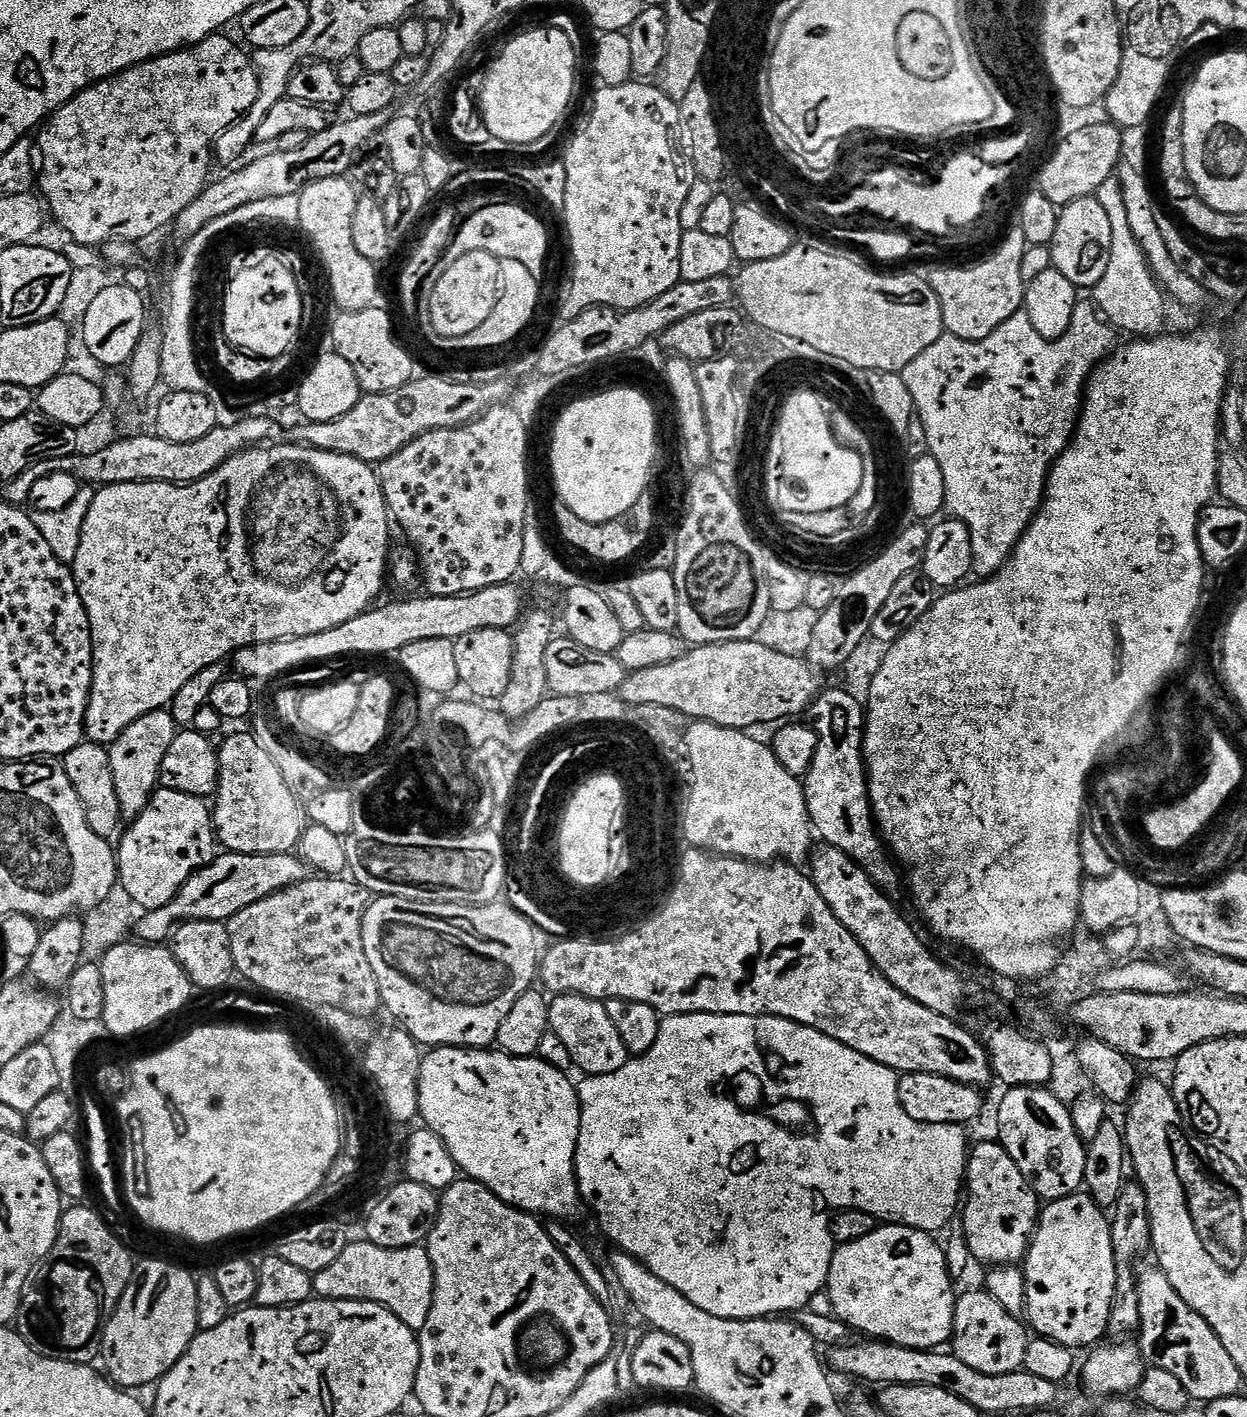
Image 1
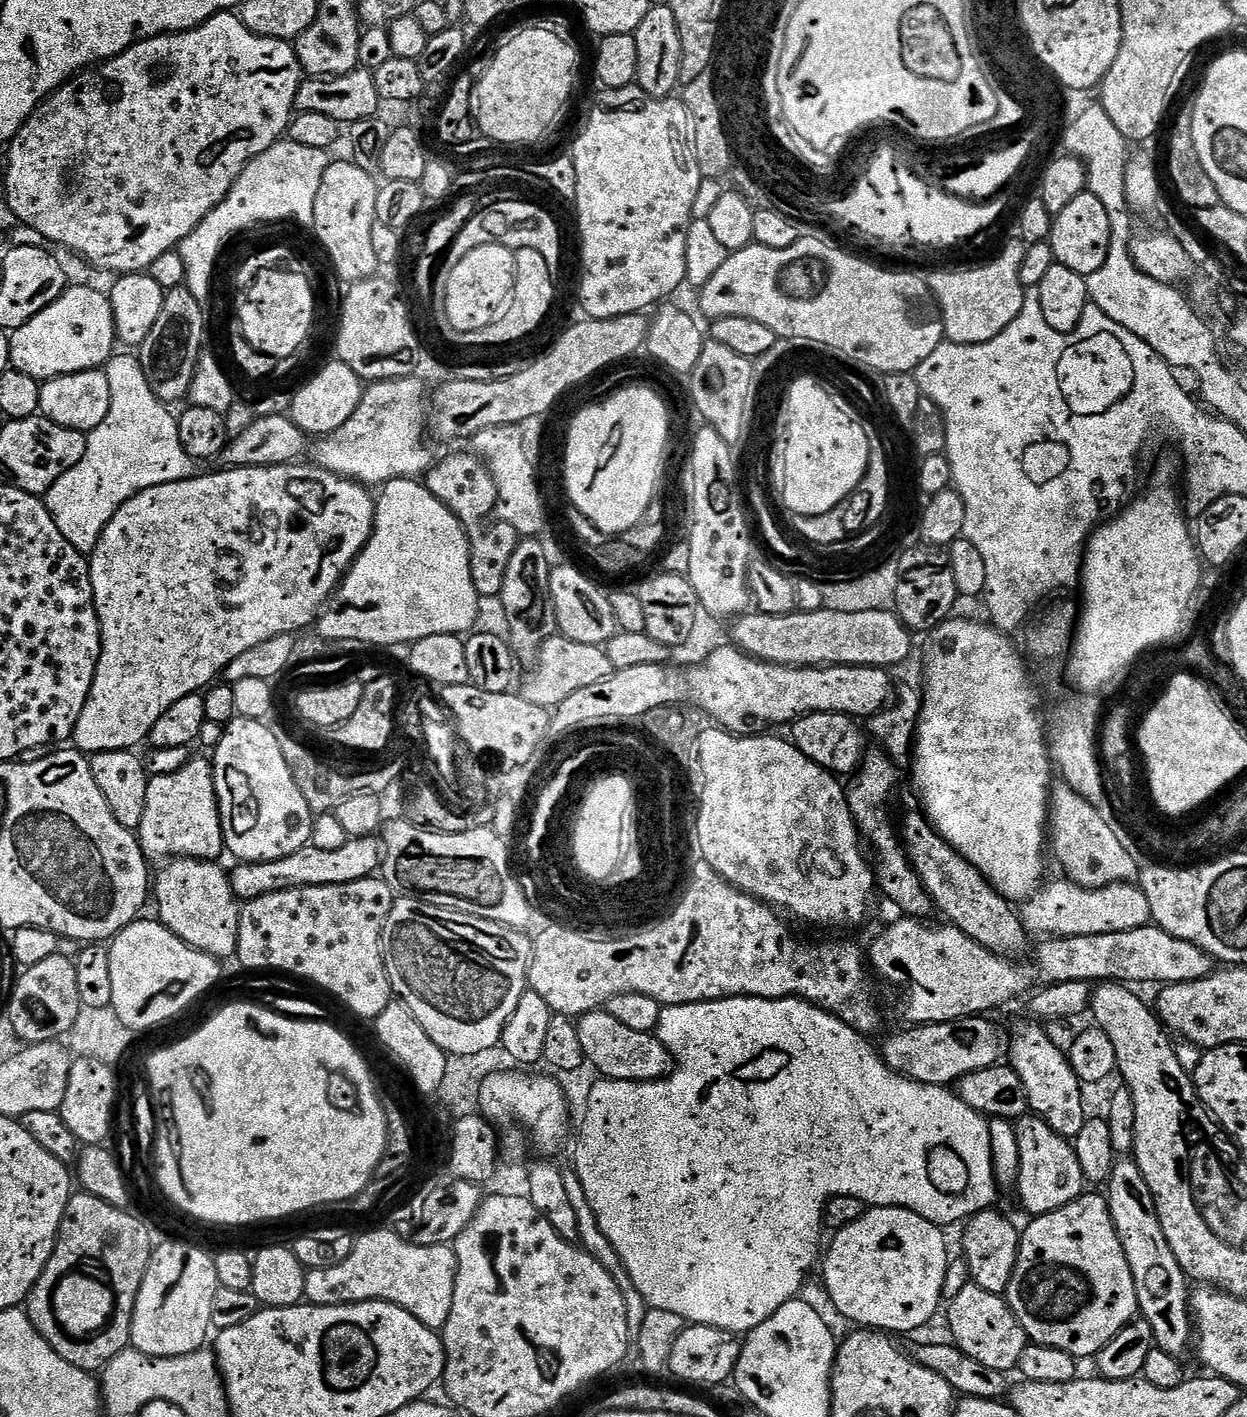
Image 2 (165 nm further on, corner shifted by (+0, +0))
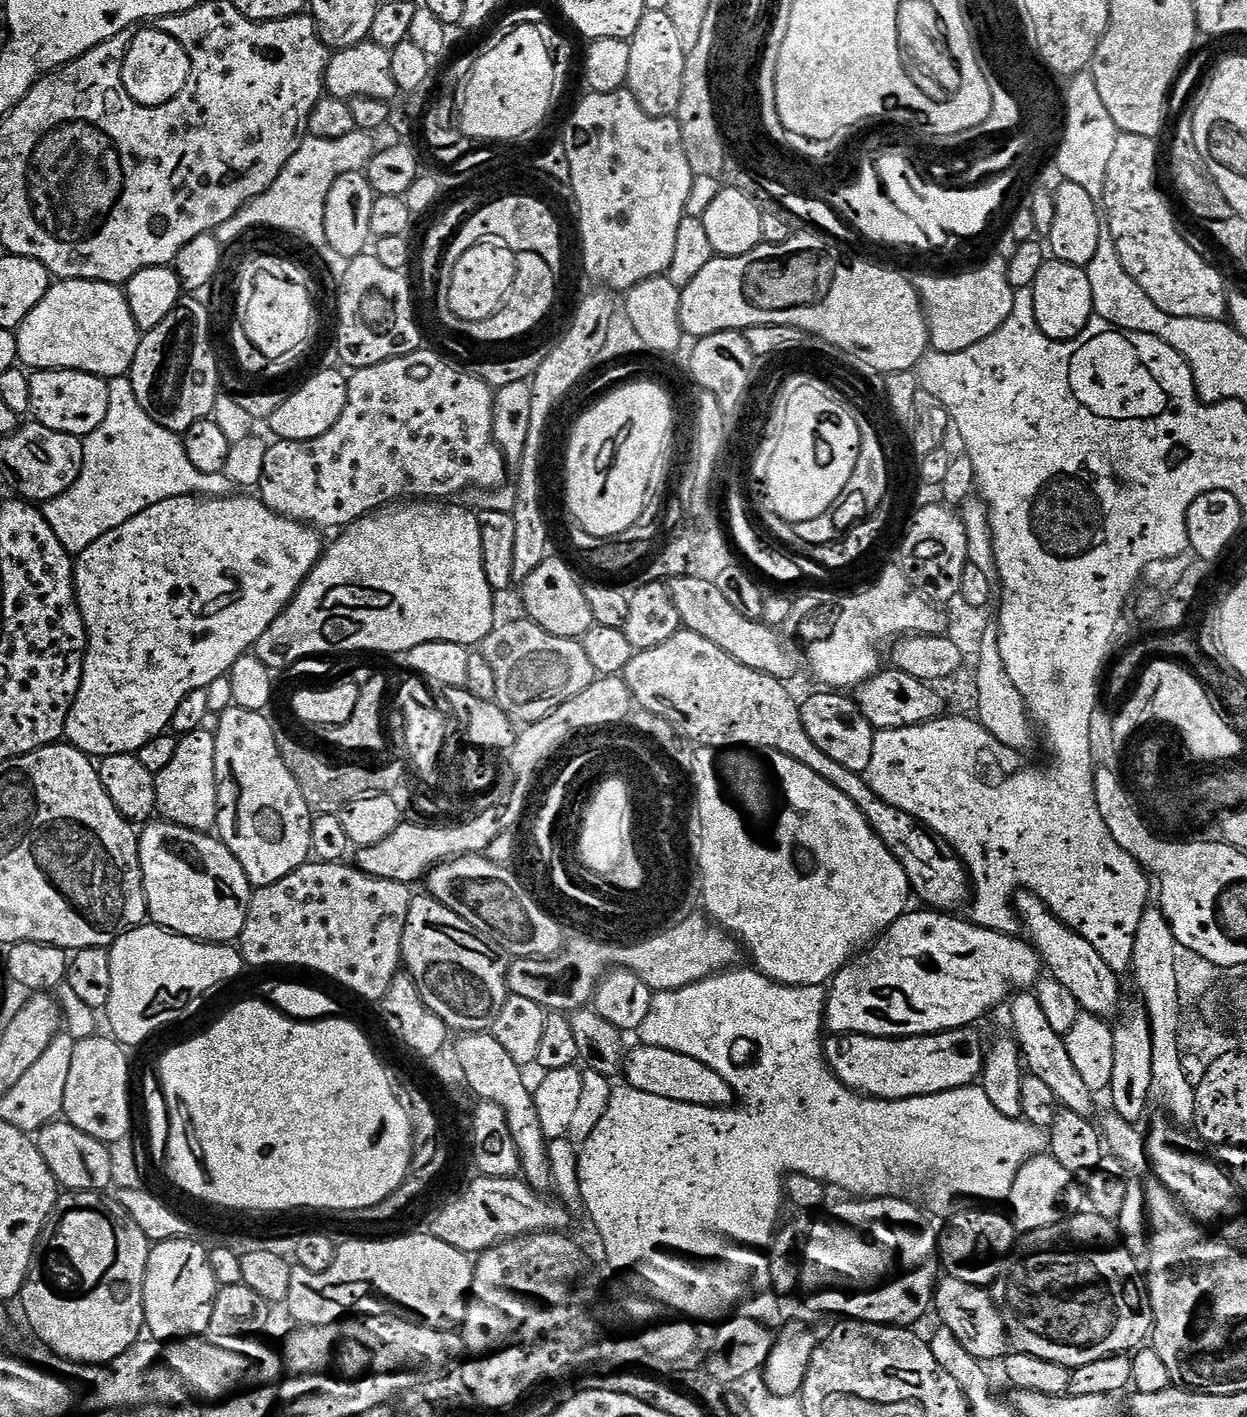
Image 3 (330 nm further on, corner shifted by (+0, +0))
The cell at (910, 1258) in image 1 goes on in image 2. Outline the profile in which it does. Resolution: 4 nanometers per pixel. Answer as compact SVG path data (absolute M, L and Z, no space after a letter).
M868 1208L844 1228L834 1232L824 1252L824 1265L820 1272L822 1285L830 1301L838 1308L848 1322L864 1330L912 1332L932 1320L940 1308L948 1260L944 1257L944 1236L937 1225L923 1220L905 1208Z

